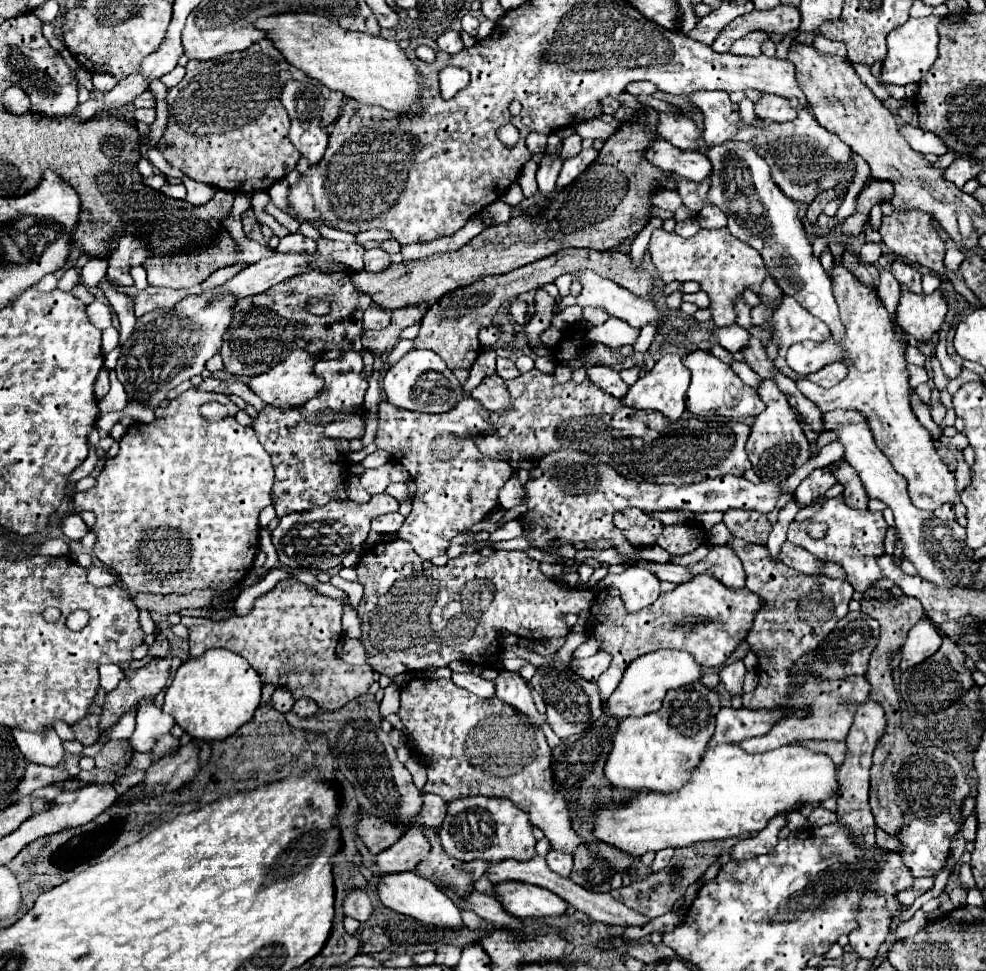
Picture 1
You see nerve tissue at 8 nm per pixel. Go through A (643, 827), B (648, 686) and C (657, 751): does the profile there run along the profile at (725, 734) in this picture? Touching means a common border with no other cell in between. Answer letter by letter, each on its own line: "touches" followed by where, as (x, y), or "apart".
A: touches (724, 743)
B: apart
C: touches (714, 725)

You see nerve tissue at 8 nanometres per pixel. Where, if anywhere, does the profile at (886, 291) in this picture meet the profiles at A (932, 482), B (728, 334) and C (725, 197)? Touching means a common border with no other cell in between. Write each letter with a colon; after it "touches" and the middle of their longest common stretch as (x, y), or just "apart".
A: touches (883, 305)
B: apart
C: apart

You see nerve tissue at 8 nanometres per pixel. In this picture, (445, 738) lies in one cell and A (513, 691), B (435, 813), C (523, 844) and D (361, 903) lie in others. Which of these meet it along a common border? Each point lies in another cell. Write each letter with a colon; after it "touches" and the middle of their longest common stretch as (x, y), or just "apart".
A: touches (517, 711)
B: touches (436, 794)
C: touches (499, 797)
D: apart

